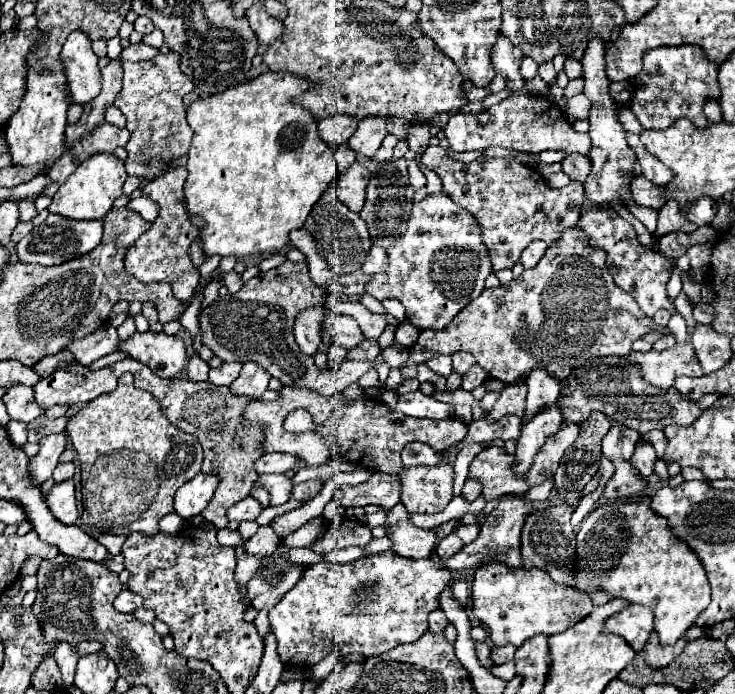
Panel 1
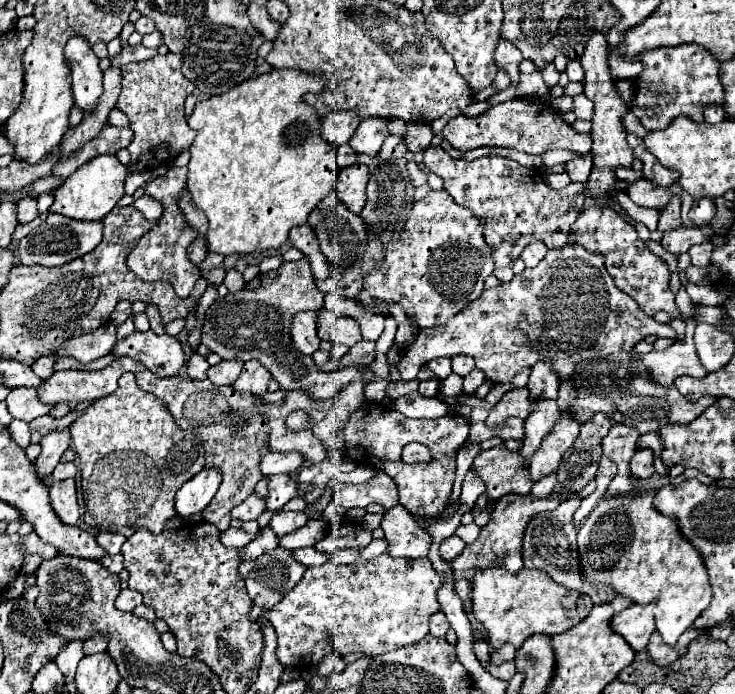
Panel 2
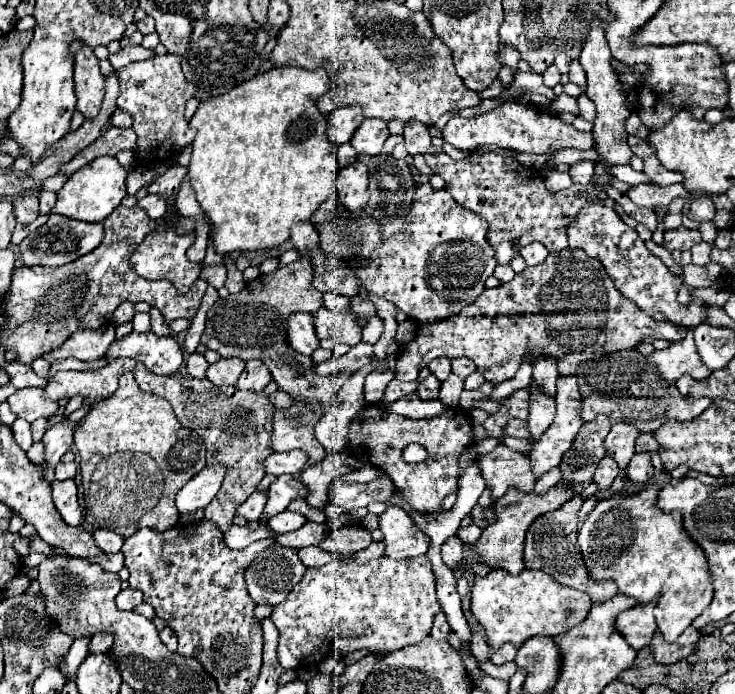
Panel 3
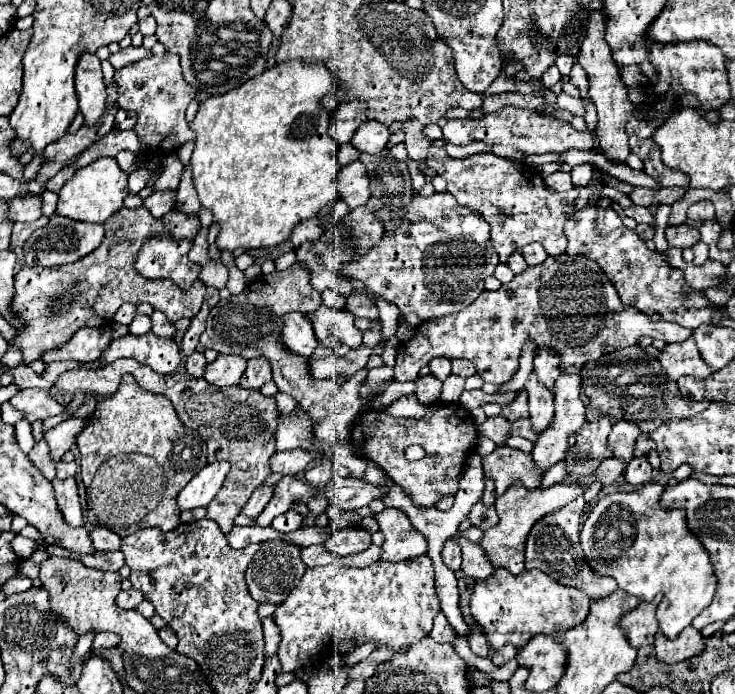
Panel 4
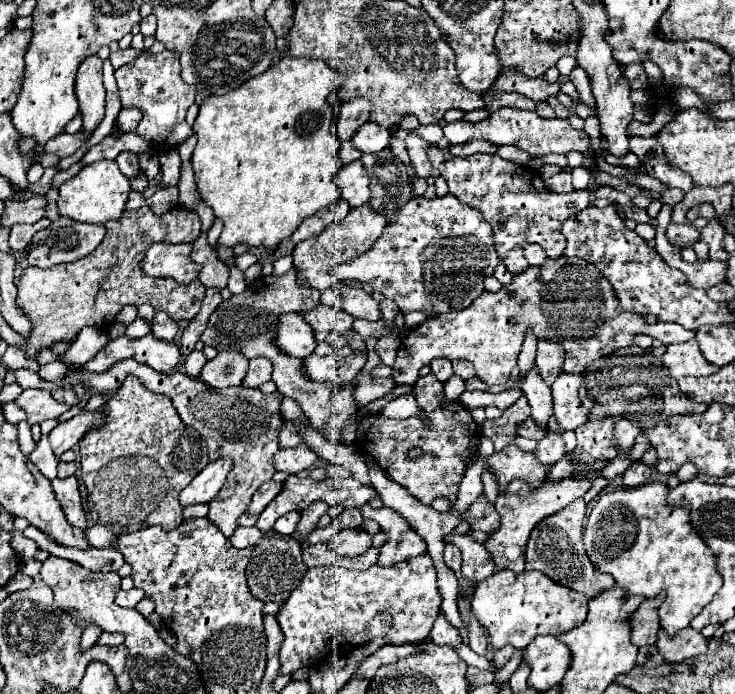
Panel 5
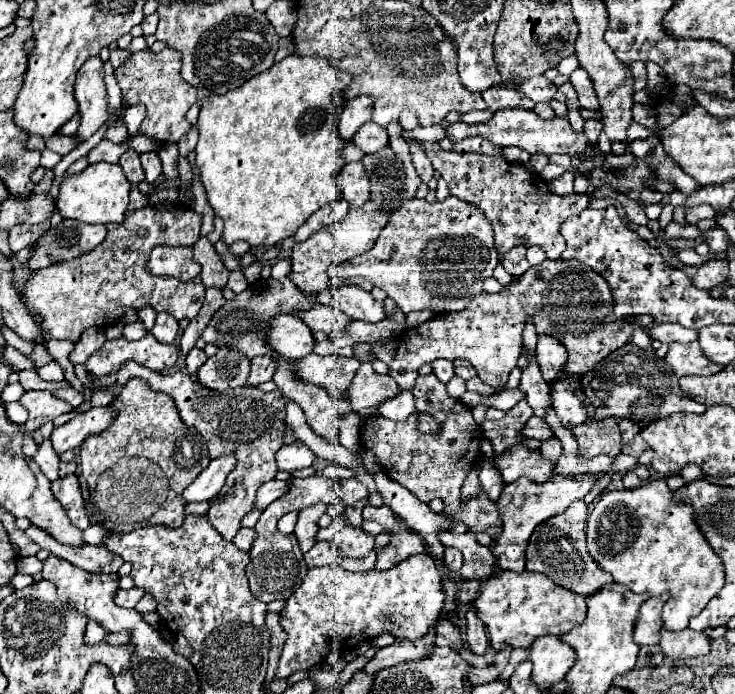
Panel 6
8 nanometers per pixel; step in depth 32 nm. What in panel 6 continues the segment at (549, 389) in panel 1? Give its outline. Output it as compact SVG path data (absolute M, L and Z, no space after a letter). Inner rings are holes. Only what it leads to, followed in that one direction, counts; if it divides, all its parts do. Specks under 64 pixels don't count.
M538 336L536 362L540 364L540 372L548 384L558 376L558 372L564 368L566 360L568 360L566 348L558 340L554 340L550 336Z

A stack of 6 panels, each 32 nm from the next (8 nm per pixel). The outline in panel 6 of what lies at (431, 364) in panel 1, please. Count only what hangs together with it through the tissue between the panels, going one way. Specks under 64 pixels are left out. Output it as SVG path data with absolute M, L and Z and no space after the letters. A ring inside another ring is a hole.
M436 360L436 362L432 362L432 368L434 368L434 374L438 376L438 380L444 384L454 376L454 366L448 360Z

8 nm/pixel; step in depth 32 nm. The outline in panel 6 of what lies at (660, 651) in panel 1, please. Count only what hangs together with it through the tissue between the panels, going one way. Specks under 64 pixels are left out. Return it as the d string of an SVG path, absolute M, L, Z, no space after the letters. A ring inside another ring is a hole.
M690 628L682 632L660 630L660 646L666 658L684 660L690 656L704 656L710 652L710 640L702 632L694 632Z

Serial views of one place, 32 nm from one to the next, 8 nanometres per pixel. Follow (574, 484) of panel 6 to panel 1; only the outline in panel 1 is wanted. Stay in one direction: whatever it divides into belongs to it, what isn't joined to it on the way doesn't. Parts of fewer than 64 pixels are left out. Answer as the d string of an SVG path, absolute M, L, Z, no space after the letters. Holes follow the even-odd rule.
M504 496L498 504L498 508L486 516L484 524L480 526L480 534L474 542L466 544L462 550L458 550L454 556L450 558L440 558L440 564L446 566L448 570L466 570L466 568L476 568L480 564L486 562L504 562L510 568L520 568L522 566L522 558L520 558L520 530L522 524L526 520L528 514L536 512L536 510L544 510L548 506L554 506L552 500L540 502L540 504L524 504L520 496Z

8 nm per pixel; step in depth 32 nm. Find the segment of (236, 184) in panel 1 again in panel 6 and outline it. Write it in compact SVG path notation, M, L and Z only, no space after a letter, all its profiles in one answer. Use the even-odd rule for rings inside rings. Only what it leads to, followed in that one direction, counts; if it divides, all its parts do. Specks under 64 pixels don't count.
M290 54L276 62L268 72L244 82L240 88L222 96L212 94L204 98L196 122L200 134L196 146L196 168L214 214L224 220L224 232L220 238L224 244L230 246L244 240L250 246L272 248L284 238L294 236L308 216L340 196L334 176L344 166L344 140L338 132L344 100L338 100L336 106L332 94L340 94L348 82L350 74L330 66L326 58Z

